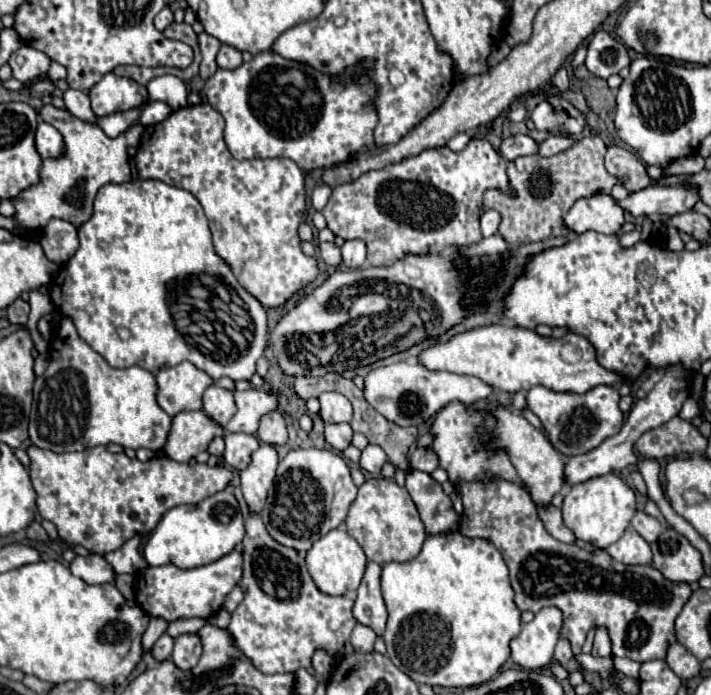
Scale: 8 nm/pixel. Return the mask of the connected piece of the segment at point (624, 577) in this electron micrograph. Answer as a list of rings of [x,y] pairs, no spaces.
[[[489,478],[485,480],[473,480],[473,482],[457,482],[457,492],[463,500],[463,516],[459,522],[459,530],[469,538],[489,538],[501,552],[509,576],[511,586],[515,590],[515,604],[519,610],[531,610],[539,612],[545,606],[557,606],[563,610],[565,624],[561,630],[561,636],[571,640],[573,652],[581,654],[581,646],[587,638],[587,632],[591,626],[607,626],[611,642],[613,642],[613,654],[625,656],[635,662],[647,662],[655,658],[665,658],[667,648],[677,642],[675,638],[675,618],[679,616],[683,604],[691,596],[689,584],[671,582],[657,572],[651,564],[643,566],[625,566],[617,560],[613,560],[605,550],[587,552],[579,546],[563,544],[555,540],[545,526],[541,524],[541,518],[537,516],[537,508],[529,498],[529,492],[523,486],[517,486],[509,480]]]

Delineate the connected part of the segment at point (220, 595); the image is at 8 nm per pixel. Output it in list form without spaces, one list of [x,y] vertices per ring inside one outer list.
[[[233,550],[211,564],[191,570],[181,570],[173,564],[165,564],[157,568],[149,566],[135,582],[135,600],[151,618],[163,618],[167,622],[179,618],[195,618],[195,616],[209,618],[223,606],[225,596],[241,580],[241,566],[243,560],[239,550]]]

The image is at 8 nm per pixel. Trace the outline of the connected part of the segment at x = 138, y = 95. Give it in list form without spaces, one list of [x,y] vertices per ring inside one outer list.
[[[113,72],[105,74],[101,82],[97,82],[91,90],[93,112],[99,116],[107,116],[113,112],[123,112],[139,106],[147,100],[147,88],[137,84],[135,80],[121,78]]]

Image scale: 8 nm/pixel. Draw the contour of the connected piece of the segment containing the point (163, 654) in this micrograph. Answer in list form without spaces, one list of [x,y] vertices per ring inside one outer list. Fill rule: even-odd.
[[[165,632],[165,634],[161,634],[161,638],[155,642],[155,646],[153,646],[153,656],[155,656],[155,660],[157,662],[161,662],[161,660],[167,660],[167,658],[171,658],[171,652],[173,652],[173,638]]]

